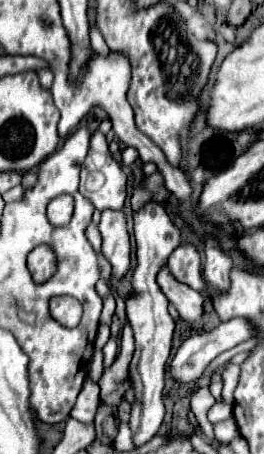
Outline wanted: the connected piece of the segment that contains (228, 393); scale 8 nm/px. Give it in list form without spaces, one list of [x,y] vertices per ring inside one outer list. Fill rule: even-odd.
[[[227,363],[221,375],[223,381],[222,399],[224,402],[232,404],[234,401],[234,390],[240,375],[240,367],[233,363]]]

